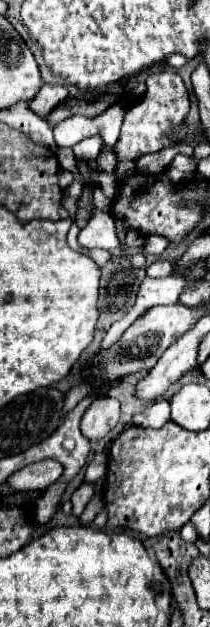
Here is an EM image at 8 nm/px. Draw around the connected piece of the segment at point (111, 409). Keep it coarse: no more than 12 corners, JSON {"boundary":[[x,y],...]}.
{"boundary":[[92,400],[80,430],[88,440],[104,438],[120,418],[120,402]]}

